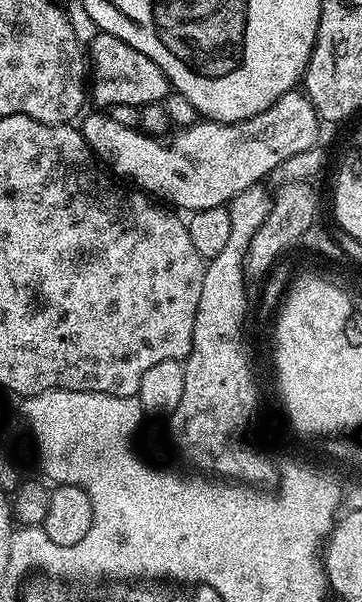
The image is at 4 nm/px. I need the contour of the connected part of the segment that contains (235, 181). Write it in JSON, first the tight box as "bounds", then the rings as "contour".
{"bounds":[80,89,320,212],"contour":[[[297,89],[289,90],[284,96],[280,96],[280,100],[276,100],[276,104],[272,104],[264,112],[243,122],[199,120],[192,126],[183,126],[177,131],[178,135],[175,133],[169,139],[171,142],[167,146],[162,143],[165,141],[161,137],[143,134],[133,126],[120,124],[109,113],[96,113],[100,114],[88,115],[87,113],[80,122],[84,140],[90,145],[95,159],[102,164],[107,162],[119,174],[117,175],[119,179],[131,178],[134,181],[131,183],[137,189],[171,207],[179,206],[174,208],[179,211],[186,210],[185,212],[226,206],[232,200],[232,196],[244,192],[244,188],[259,185],[263,180],[269,179],[272,170],[283,164],[289,157],[304,152],[320,142],[320,136],[318,136],[320,119],[316,108],[310,103],[305,93]]]}

